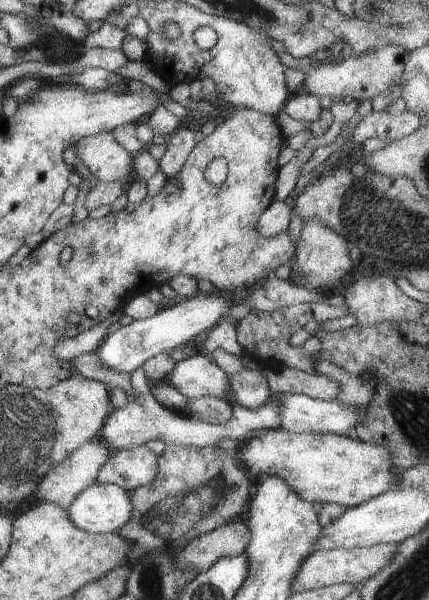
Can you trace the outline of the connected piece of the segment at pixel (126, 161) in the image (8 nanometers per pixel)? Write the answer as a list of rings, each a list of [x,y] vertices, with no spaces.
[[[112,131],[87,136],[75,145],[75,151],[93,177],[104,182],[132,182],[136,177],[135,155],[114,140]]]

